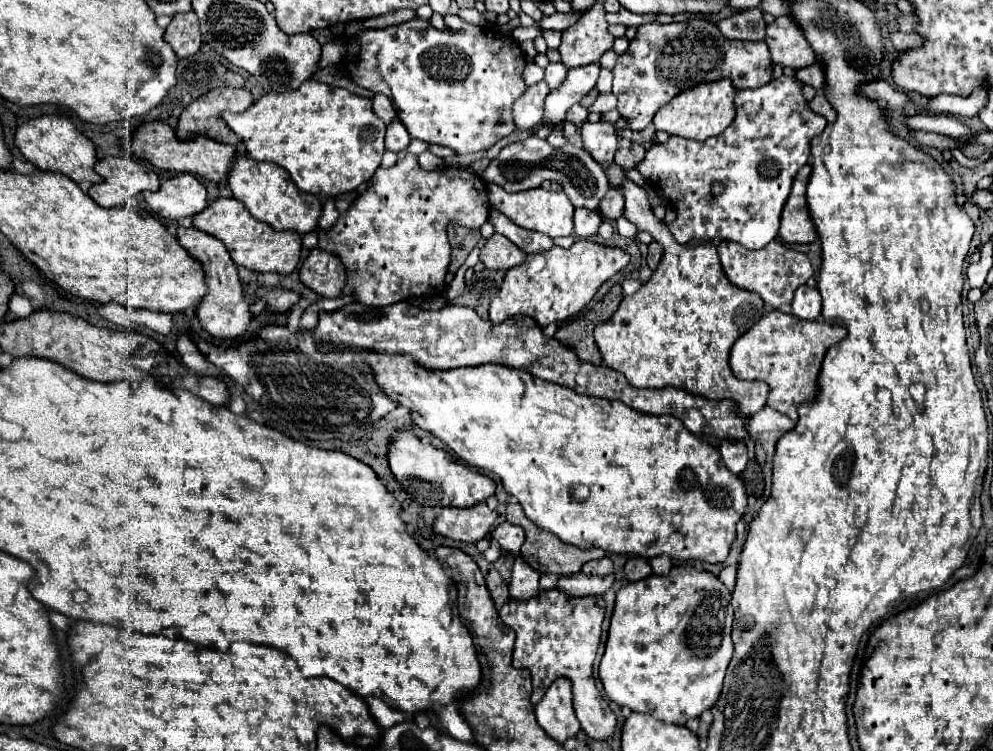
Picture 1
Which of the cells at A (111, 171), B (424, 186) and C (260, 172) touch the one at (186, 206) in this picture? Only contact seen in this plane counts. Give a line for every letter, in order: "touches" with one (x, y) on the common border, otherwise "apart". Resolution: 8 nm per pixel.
A: touches (153, 191)
B: apart
C: apart

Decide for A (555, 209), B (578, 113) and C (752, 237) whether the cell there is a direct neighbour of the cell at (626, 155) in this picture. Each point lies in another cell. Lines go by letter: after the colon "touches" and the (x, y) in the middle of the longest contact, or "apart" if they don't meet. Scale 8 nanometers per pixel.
A: apart
B: apart
C: touches (644, 157)

